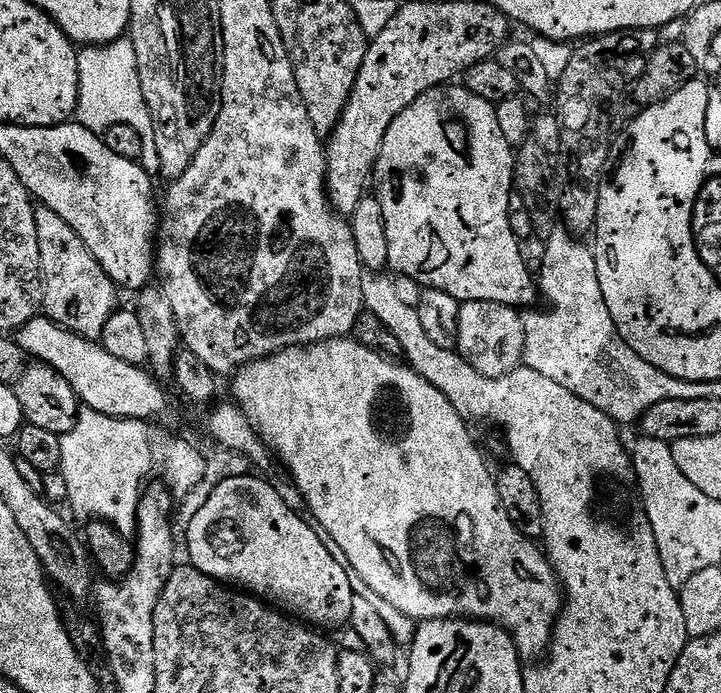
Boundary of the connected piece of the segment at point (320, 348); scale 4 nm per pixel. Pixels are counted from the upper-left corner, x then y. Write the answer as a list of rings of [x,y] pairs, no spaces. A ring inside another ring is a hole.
[[[355,338],[323,340],[317,344],[301,344],[298,348],[283,348],[272,356],[265,356],[263,360],[242,365],[236,369],[231,380],[231,399],[237,408],[244,411],[246,418],[252,423],[252,429],[268,445],[275,459],[277,456],[288,467],[301,498],[308,503],[307,511],[312,512],[320,523],[319,531],[338,542],[338,546],[349,558],[349,569],[356,572],[379,597],[390,602],[397,610],[402,610],[403,614],[415,622],[467,618],[498,624],[512,633],[521,661],[536,662],[547,653],[548,645],[552,643],[552,629],[556,626],[562,607],[560,580],[541,545],[537,541],[526,539],[510,518],[510,514],[506,514],[506,506],[502,506],[502,498],[498,498],[493,469],[488,469],[479,446],[472,441],[465,417],[454,410],[450,398],[446,398],[442,390],[430,386],[430,382],[426,382],[426,378],[409,368],[407,363],[397,362],[383,356],[381,352],[370,350],[359,344]]]

